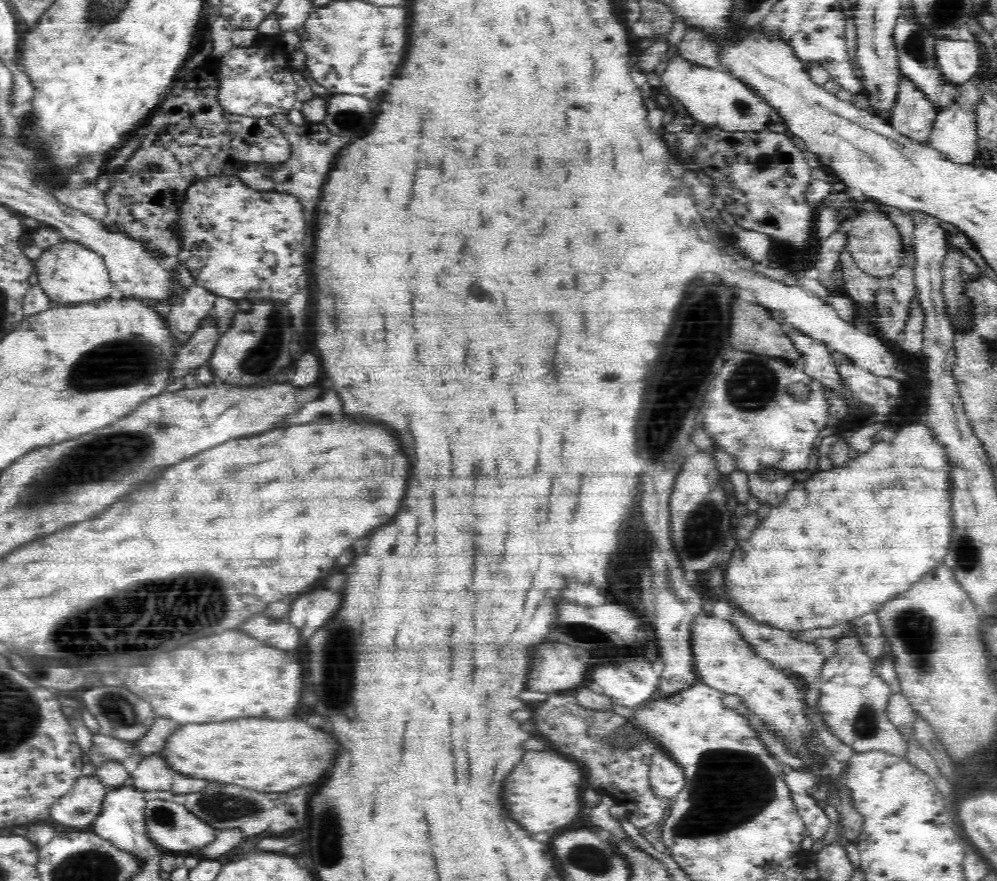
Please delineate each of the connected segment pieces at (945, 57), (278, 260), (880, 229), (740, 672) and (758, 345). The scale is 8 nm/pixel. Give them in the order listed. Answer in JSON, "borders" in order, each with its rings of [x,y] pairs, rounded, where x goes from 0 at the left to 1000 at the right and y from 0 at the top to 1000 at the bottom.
{"borders":[[[[943,43],[939,47],[941,70],[952,91],[960,91],[968,95],[983,84],[981,49],[957,43]]],[[[213,201],[195,208],[195,213],[189,216],[189,229],[185,238],[187,238],[187,268],[184,272],[183,284],[178,292],[182,295],[193,309],[199,325],[205,325],[211,328],[218,336],[227,336],[231,339],[252,339],[253,342],[260,337],[278,337],[279,341],[290,339],[297,329],[299,329],[299,313],[307,309],[307,281],[303,279],[305,272],[305,263],[307,263],[307,252],[303,247],[303,234],[300,227],[293,221],[270,219],[256,217],[249,213],[239,201]]],[[[866,240],[853,251],[848,262],[849,280],[859,296],[859,302],[871,311],[892,314],[905,300],[903,296],[904,266],[893,247],[884,241]]],[[[704,691],[692,704],[692,740],[700,772],[719,781],[721,784],[738,788],[744,793],[744,802],[755,805],[760,813],[766,814],[781,831],[795,840],[796,852],[802,851],[804,835],[816,827],[810,823],[807,813],[809,805],[805,785],[796,779],[784,759],[778,758],[767,747],[758,745],[753,733],[742,722],[734,706]]],[[[745,339],[736,341],[734,363],[736,363],[736,368],[732,372],[734,395],[755,402],[768,402],[770,405],[782,407],[791,413],[801,413],[803,411],[803,401],[795,393],[794,385],[784,375],[785,370],[781,361],[772,355],[771,351]]]]}

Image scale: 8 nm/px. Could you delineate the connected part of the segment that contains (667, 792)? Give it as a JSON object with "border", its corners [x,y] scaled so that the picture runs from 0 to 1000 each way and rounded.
{"border":[[[657,852],[651,869],[651,889],[654,900],[662,908],[668,908],[672,913],[678,907],[678,902],[687,893],[686,880],[678,867],[672,867],[664,852]]]}

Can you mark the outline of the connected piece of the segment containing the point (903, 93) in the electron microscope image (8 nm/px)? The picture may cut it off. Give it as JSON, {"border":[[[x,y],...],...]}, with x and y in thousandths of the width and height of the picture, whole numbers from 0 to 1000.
{"border":[[[905,90],[900,117],[891,138],[907,154],[931,162],[940,128],[939,123],[911,90]]]}

